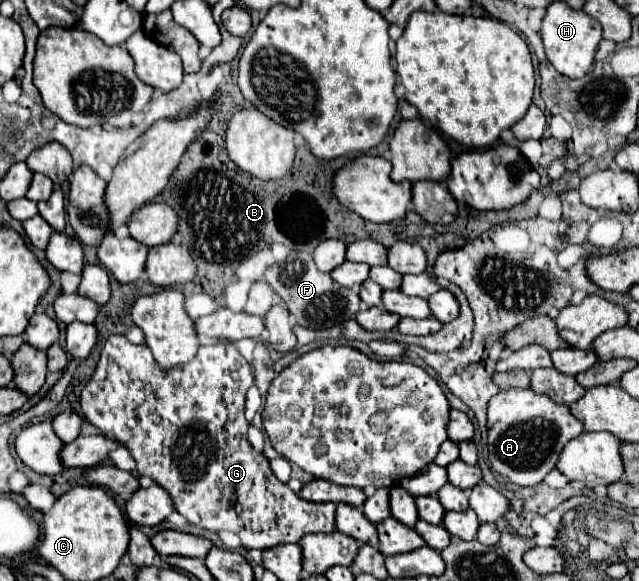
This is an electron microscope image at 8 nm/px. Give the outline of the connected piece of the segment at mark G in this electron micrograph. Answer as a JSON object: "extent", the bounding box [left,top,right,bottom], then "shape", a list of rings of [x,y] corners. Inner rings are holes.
{"extent":[80,335,336,549],"shape":[[[110,335],[92,379],[80,393],[80,407],[82,415],[100,433],[110,435],[130,451],[138,475],[150,477],[168,491],[174,509],[192,525],[214,533],[232,531],[246,549],[270,549],[282,543],[298,543],[306,533],[334,531],[336,505],[302,501],[286,483],[276,479],[268,459],[248,443],[246,431],[250,423],[244,417],[244,401],[252,383],[250,363],[230,341],[202,345],[192,361],[164,371],[146,345],[132,345],[122,335]]]}

